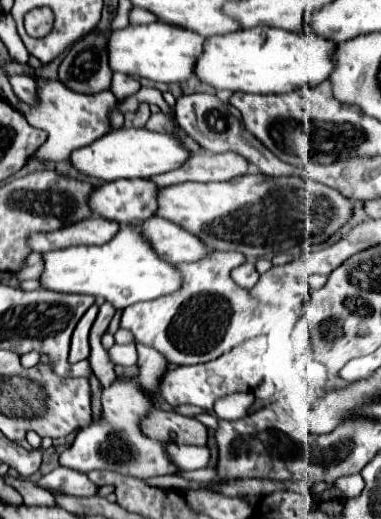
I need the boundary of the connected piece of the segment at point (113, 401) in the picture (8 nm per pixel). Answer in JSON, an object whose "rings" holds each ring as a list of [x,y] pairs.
{"rings":[[[137,345],[137,351],[139,351],[139,365],[137,365],[139,375],[131,379],[117,377],[109,387],[103,387],[101,419],[91,421],[85,427],[79,427],[73,445],[59,457],[61,465],[83,473],[89,473],[93,469],[109,469],[127,477],[135,477],[139,481],[147,481],[151,477],[161,475],[179,475],[183,471],[169,459],[167,441],[161,443],[153,441],[141,431],[141,419],[155,409],[153,395],[159,393],[161,379],[167,373],[169,361],[165,359],[163,353],[147,345]]]}

